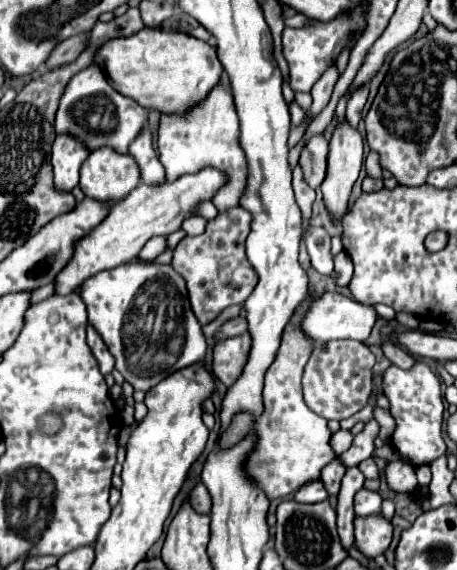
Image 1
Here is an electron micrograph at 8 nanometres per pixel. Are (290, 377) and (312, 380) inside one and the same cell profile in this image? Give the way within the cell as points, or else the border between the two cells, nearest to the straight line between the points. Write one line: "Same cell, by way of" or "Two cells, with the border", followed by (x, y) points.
Two cells, with the border (314, 346), (301, 379), (303, 399), (306, 406), (314, 414), (325, 418), (327, 421)

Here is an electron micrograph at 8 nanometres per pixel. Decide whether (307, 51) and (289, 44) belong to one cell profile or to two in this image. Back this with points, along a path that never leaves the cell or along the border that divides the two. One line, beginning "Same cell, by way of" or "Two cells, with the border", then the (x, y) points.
Same cell, by way of (298, 47)

